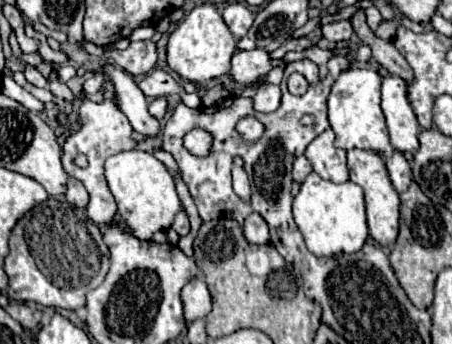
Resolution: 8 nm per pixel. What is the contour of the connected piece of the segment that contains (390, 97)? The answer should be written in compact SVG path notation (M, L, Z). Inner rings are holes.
M388 75L382 81L382 111L386 117L390 145L402 153L416 153L418 143L418 121L412 105L406 97L406 83L400 77Z

